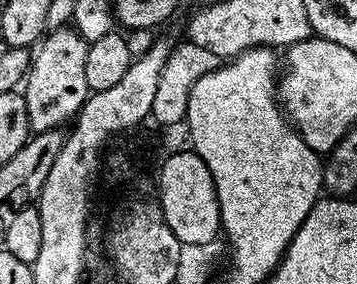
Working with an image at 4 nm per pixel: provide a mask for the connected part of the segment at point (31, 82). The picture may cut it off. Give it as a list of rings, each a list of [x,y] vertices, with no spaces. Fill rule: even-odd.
[[[65,27],[49,30],[40,44],[33,50],[30,71],[24,82],[24,96],[30,127],[34,133],[43,133],[49,129],[65,126],[65,121],[77,118],[82,104],[90,96],[88,79],[84,79],[84,63],[88,59],[88,43],[78,34],[77,29]]]

